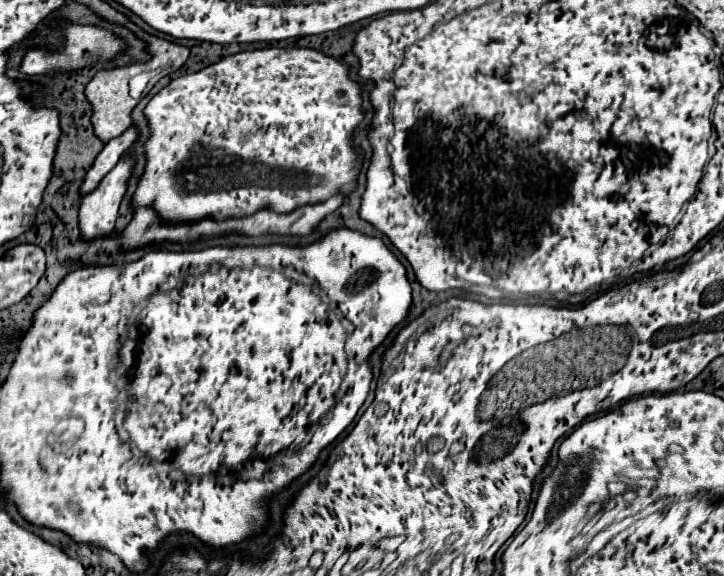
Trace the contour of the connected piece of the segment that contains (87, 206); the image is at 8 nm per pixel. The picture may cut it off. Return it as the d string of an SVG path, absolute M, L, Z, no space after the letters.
M123 155L119 163L105 175L99 187L81 201L79 229L83 241L103 239L113 231L131 169L133 159L129 155Z

